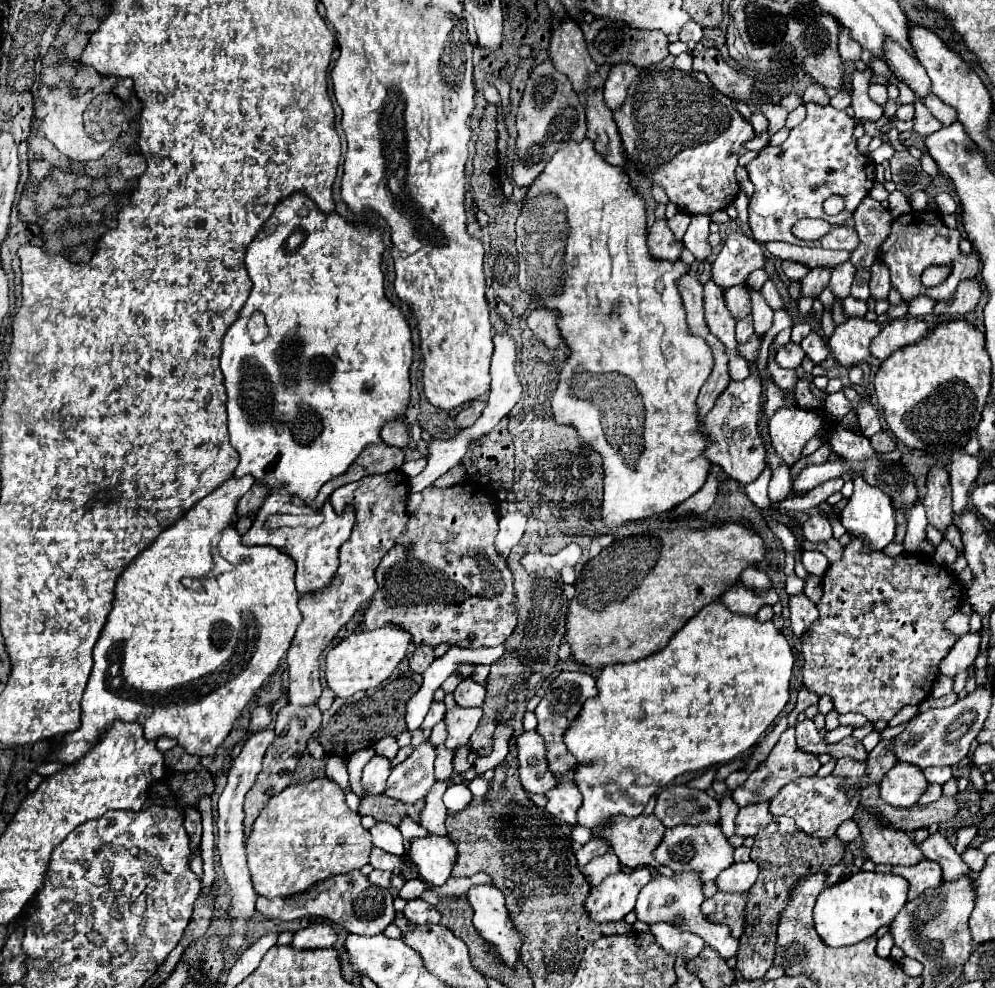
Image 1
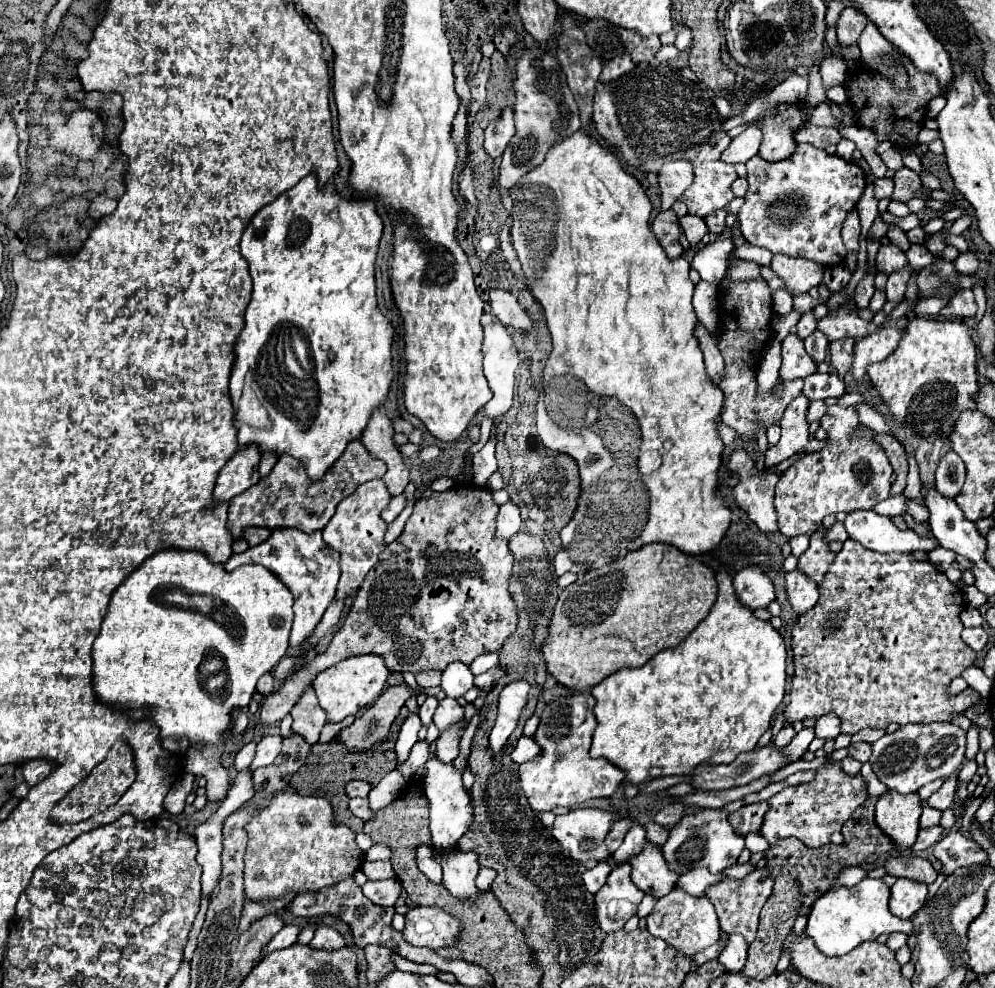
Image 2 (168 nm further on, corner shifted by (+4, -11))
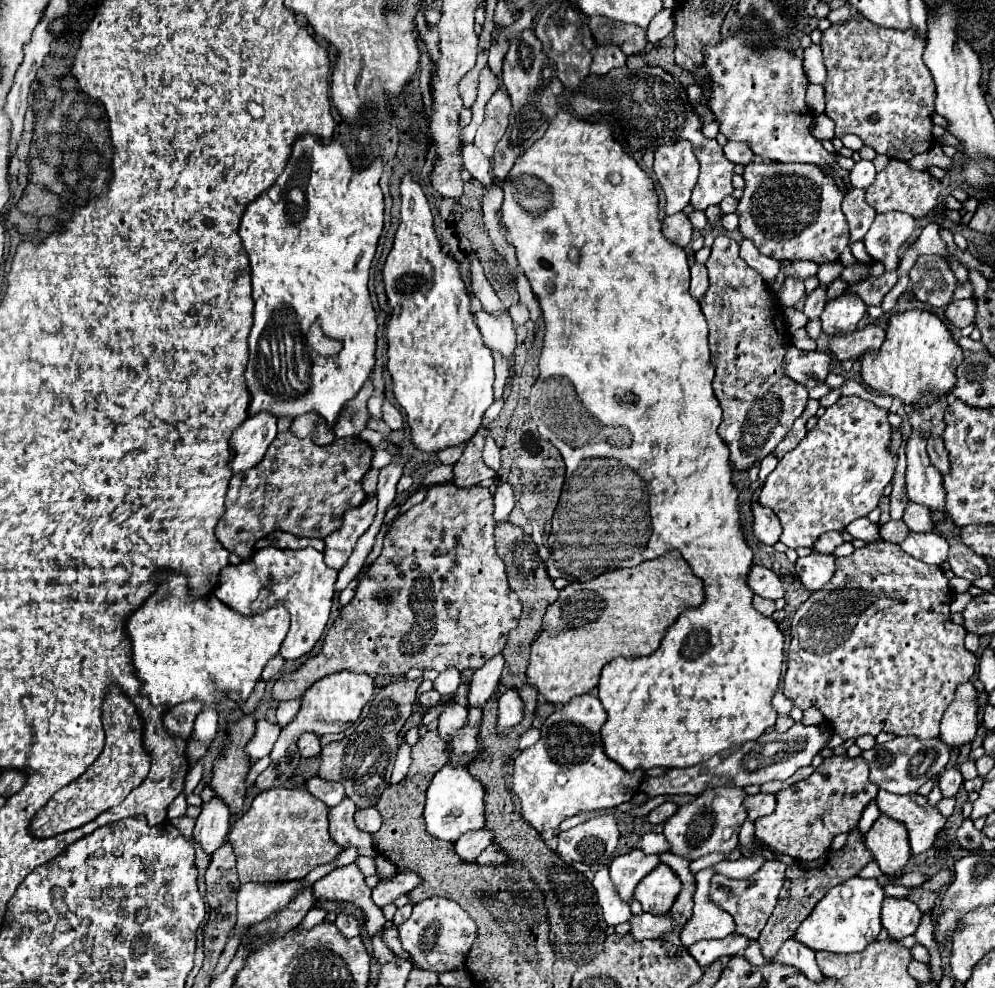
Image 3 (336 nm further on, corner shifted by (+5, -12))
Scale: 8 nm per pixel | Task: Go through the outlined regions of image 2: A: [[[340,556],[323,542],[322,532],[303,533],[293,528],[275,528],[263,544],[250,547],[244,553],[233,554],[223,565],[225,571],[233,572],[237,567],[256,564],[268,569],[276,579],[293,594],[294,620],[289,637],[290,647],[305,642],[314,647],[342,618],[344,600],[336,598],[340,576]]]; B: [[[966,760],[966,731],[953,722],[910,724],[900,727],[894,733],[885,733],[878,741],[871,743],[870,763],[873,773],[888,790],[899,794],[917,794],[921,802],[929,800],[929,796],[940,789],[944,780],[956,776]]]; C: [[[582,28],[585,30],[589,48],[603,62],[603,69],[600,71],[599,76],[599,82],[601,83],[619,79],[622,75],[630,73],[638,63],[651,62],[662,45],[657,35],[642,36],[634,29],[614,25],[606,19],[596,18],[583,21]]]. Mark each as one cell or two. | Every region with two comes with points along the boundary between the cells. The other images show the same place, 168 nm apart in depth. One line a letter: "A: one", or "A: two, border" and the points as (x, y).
A: two, border (335, 598), (326, 607), (318, 625), (306, 641)
B: two, border (943, 780), (939, 777), (935, 778), (924, 784), (916, 793)
C: two, border (603, 63), (616, 54), (625, 53), (630, 56), (630, 59), (635, 64)

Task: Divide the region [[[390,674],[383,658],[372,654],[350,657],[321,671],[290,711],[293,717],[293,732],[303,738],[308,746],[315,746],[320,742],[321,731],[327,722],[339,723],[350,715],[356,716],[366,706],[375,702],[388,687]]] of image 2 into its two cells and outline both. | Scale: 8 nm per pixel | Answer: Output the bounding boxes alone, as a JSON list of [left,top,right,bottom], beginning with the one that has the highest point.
[[312,655,391,723],[290,686,328,746]]

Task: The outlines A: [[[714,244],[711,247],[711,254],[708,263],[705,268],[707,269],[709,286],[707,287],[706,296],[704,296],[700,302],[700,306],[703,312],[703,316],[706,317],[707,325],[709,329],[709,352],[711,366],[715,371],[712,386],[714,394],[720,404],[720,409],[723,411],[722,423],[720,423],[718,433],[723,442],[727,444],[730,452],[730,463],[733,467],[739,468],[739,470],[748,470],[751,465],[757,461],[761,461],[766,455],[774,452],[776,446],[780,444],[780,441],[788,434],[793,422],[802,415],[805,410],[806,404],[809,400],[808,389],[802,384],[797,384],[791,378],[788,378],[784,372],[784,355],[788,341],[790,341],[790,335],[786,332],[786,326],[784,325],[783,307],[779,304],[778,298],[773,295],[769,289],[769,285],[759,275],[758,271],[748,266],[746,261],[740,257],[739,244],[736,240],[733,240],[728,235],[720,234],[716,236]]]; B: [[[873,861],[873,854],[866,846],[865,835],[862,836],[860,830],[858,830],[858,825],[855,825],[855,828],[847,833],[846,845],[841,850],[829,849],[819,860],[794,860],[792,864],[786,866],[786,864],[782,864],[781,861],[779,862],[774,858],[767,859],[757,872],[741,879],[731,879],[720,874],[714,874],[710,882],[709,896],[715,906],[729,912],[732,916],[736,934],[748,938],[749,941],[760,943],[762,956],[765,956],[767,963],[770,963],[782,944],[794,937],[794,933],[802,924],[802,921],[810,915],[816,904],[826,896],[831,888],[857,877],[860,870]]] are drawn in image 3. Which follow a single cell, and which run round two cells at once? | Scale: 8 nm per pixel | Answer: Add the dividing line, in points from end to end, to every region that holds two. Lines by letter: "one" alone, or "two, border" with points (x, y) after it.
A: one
B: two, border (786, 866), (783, 884), (773, 909), (757, 937), (758, 940)

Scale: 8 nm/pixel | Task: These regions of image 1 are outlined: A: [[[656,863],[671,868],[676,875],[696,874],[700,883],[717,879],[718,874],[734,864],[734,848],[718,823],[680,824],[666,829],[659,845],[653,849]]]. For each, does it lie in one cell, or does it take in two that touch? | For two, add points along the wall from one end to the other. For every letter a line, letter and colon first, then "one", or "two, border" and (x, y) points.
A: one

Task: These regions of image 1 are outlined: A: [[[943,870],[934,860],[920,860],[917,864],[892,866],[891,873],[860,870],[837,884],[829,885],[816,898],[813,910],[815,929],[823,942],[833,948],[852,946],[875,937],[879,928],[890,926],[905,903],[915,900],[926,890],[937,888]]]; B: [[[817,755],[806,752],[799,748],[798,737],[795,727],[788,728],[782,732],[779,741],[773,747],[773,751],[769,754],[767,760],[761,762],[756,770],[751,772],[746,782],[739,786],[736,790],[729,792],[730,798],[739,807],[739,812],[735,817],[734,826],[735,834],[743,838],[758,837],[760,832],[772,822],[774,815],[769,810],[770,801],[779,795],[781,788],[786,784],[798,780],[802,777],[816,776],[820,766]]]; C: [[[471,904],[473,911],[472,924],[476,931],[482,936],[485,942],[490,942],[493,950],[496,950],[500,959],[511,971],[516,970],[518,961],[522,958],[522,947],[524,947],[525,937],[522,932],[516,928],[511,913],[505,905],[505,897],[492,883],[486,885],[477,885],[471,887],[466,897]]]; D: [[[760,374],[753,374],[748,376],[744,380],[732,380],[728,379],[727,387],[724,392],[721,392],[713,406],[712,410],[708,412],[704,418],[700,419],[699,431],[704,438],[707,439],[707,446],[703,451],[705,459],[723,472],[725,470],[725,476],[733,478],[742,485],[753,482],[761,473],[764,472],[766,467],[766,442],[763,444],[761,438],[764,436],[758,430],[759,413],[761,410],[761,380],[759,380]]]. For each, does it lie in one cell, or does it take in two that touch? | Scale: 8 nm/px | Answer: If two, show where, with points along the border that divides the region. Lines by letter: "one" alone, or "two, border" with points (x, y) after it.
A: two, border (891, 873), (900, 875), (907, 882), (908, 900)
B: two, border (769, 801), (764, 800), (759, 803), (749, 804), (740, 809)
C: one
D: one

